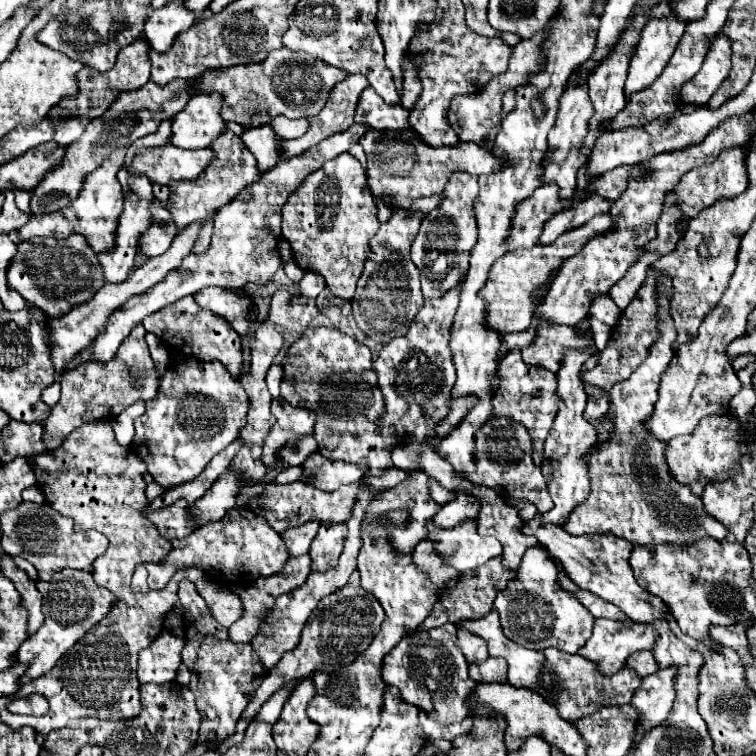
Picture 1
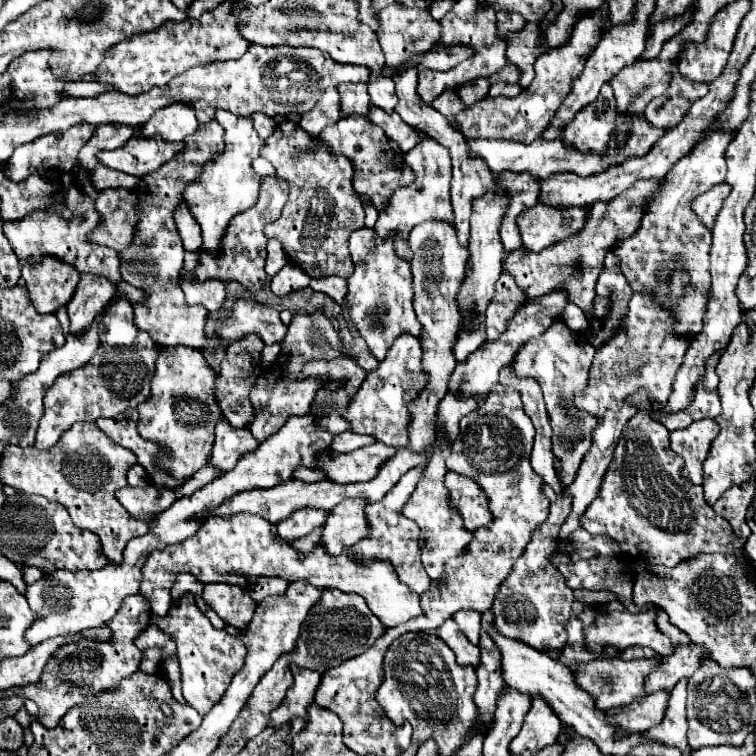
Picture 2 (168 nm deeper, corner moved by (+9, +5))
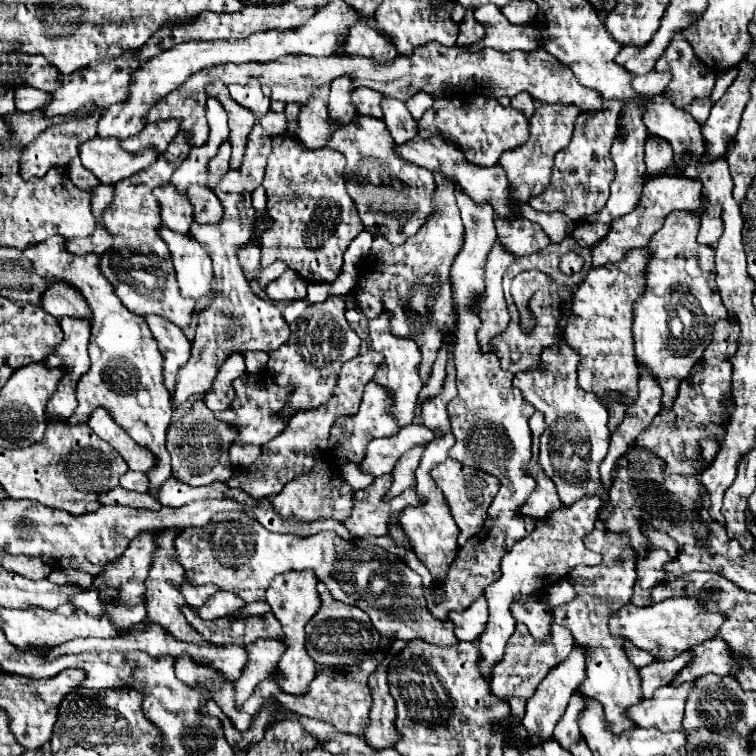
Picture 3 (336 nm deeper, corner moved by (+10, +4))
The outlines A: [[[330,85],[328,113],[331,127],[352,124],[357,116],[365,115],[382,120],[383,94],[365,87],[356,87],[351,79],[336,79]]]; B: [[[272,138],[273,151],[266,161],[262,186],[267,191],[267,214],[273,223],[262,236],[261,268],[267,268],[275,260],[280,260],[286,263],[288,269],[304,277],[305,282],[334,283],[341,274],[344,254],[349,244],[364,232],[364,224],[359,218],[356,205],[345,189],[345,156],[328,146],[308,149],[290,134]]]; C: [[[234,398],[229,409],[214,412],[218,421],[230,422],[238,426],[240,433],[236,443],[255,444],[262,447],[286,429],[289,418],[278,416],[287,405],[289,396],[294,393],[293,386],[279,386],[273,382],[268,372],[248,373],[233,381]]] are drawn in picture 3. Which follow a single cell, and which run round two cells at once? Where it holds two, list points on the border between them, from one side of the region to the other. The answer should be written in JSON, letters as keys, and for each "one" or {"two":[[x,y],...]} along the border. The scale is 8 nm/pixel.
{"A":{"two":[[356,87],[350,94],[350,101],[360,114]]},"B":"one","C":"one"}

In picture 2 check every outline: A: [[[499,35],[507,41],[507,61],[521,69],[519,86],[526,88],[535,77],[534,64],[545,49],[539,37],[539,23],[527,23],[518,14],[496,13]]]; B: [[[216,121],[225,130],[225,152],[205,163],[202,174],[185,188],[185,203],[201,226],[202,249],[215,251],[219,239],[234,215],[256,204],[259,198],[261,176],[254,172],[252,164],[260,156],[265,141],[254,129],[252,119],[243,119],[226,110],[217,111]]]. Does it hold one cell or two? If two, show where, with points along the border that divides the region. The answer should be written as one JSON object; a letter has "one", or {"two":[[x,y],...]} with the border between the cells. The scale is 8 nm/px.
{"A":{"two":[[526,23],[517,30],[508,30],[505,33],[506,39]]},"B":"one"}

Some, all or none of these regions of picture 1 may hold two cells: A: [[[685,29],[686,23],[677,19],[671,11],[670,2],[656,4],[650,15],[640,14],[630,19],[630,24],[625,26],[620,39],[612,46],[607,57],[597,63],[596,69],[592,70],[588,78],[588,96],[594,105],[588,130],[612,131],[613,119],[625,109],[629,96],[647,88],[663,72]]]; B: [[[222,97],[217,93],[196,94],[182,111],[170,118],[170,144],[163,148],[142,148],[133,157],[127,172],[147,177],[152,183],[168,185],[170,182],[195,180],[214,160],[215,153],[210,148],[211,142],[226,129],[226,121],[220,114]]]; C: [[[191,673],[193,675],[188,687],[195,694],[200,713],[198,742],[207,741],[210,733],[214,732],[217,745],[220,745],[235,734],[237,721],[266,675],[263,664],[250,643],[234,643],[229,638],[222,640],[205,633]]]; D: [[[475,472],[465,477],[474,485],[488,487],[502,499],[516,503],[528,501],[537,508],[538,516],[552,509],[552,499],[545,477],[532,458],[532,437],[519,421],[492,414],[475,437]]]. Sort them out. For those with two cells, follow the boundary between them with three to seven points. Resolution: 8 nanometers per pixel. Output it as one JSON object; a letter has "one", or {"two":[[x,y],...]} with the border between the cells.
{"A":{"two":[[671,11],[653,17],[642,28],[638,43],[628,62],[623,86],[627,98]]},"B":{"two":[[169,144],[184,149],[209,148]]},"C":"one","D":"one"}

